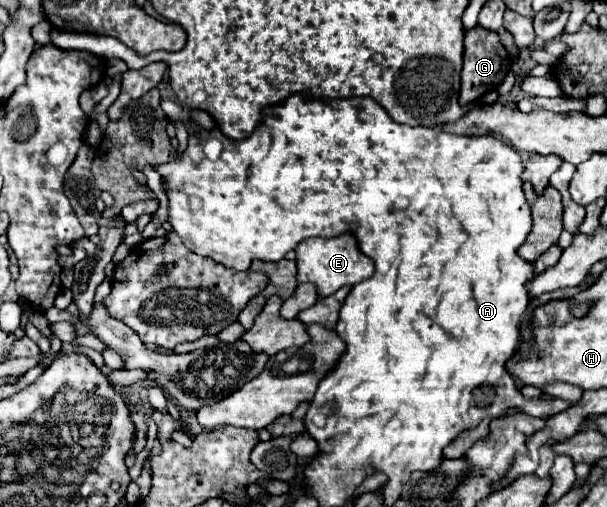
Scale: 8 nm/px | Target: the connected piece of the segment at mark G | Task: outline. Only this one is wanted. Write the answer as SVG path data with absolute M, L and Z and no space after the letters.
M474 26L472 30L466 30L464 40L464 68L462 68L462 86L460 86L460 106L468 106L488 94L490 90L496 90L500 82L510 72L508 52L500 42L500 36L482 28Z

